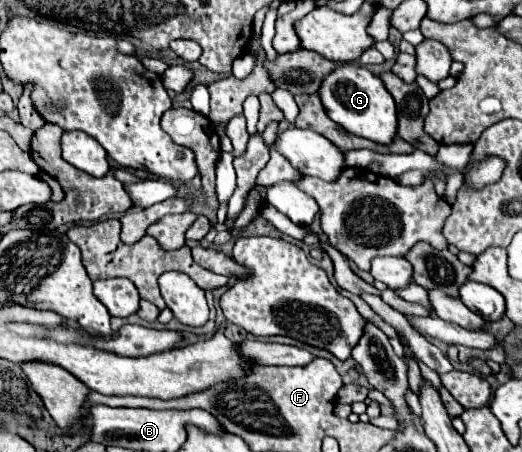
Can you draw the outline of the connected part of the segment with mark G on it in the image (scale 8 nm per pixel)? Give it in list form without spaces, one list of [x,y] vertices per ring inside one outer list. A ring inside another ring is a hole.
[[[340,66],[330,72],[320,88],[320,98],[326,108],[326,114],[340,124],[346,132],[374,140],[378,144],[392,144],[398,136],[398,116],[396,102],[392,94],[384,88],[382,80],[362,66]]]

